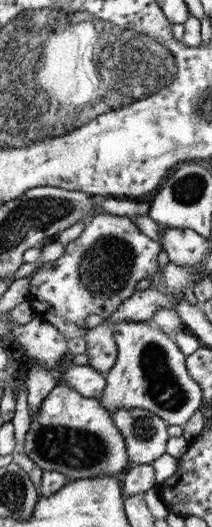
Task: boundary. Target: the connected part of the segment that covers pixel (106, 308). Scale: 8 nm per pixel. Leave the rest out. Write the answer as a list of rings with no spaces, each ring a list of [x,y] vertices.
[[[99,211],[83,227],[75,240],[63,246],[63,254],[54,262],[47,263],[37,270],[29,280],[28,294],[25,299],[31,305],[33,313],[43,321],[50,323],[67,340],[85,335],[87,315],[99,315],[105,319],[119,307],[119,303],[131,297],[136,290],[135,283],[150,278],[151,284],[163,283],[163,273],[156,267],[159,244],[139,231],[133,223],[135,215],[109,215]]]

